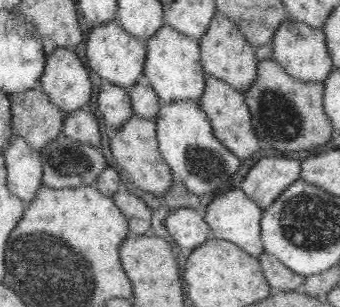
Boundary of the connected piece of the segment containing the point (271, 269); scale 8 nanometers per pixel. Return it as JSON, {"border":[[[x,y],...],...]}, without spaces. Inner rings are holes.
{"border":[[[268,252],[262,253],[258,257],[262,273],[270,287],[281,291],[301,291],[309,289],[305,277],[294,273],[289,267],[286,267],[277,257],[270,255]]]}

